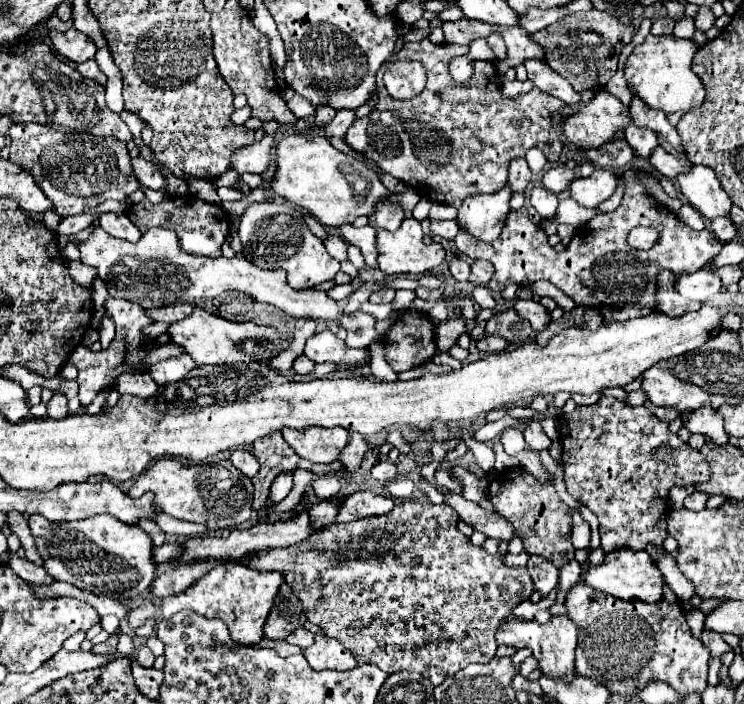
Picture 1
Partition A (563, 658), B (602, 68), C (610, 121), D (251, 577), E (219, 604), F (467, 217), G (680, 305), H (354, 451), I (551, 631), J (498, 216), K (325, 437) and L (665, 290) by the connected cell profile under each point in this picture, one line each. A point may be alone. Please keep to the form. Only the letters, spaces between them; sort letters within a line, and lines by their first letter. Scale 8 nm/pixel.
A I
B
C
D E
F J
G L
H
K

